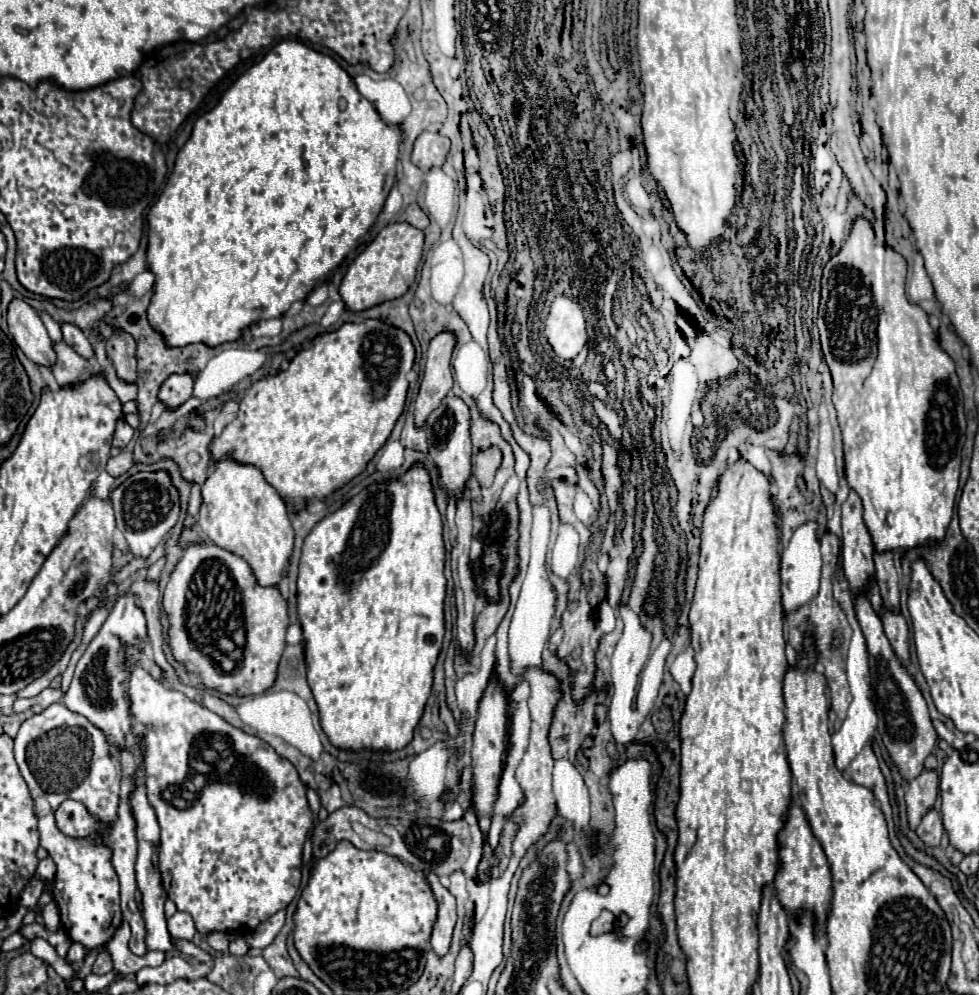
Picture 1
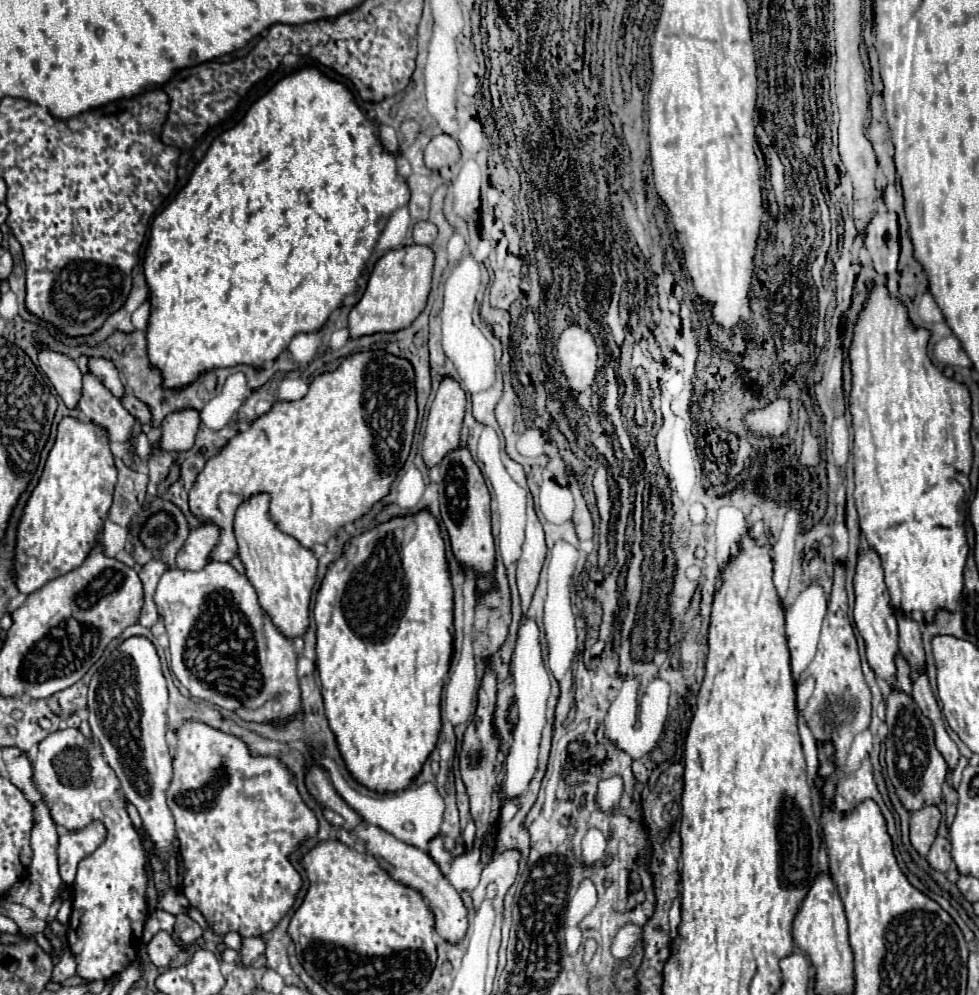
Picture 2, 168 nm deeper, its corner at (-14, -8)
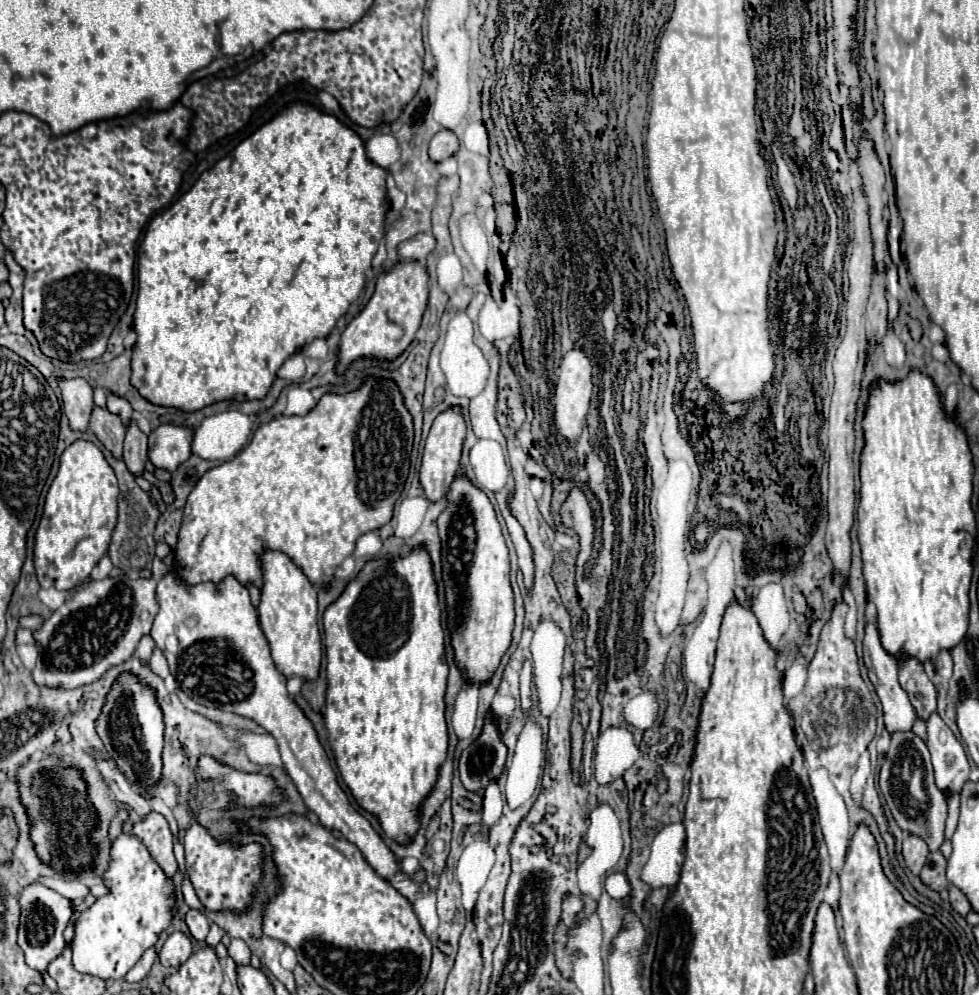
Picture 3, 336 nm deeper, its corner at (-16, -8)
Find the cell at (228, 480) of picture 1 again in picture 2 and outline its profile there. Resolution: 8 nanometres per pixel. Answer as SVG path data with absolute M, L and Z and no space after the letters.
M256 494L240 504L234 518L238 556L246 566L246 576L258 594L258 604L270 616L282 636L294 640L308 630L308 606L318 574L318 560L312 550L298 544L292 536L280 532L268 516L268 494Z

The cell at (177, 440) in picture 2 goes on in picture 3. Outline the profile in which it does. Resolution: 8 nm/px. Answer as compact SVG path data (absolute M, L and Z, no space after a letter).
M162 424L150 432L148 456L154 466L174 472L192 454L192 428Z

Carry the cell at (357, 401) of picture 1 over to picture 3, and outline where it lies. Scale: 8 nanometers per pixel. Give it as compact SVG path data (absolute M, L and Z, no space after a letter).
M368 376L364 380L364 384L348 394L334 394L328 392L324 394L316 406L304 414L304 416L276 416L270 422L262 424L260 428L254 430L254 436L250 440L250 444L246 448L242 448L232 460L222 462L216 468L210 468L192 488L186 508L184 508L184 520L182 520L182 528L178 534L178 546L174 548L174 558L176 558L176 574L188 582L188 584L196 584L196 582L218 582L220 578L232 574L236 576L242 584L256 584L262 586L262 574L260 574L260 566L258 566L258 554L264 548L270 550L282 550L286 552L300 568L302 572L308 576L308 580L312 584L322 584L324 580L330 580L334 576L334 570L340 566L340 562L350 556L354 552L354 540L366 532L372 532L380 526L384 526L386 522L390 522L392 518L392 508L396 498L400 496L404 482L408 478L408 468L410 468L410 452L412 452L412 440L414 440L414 424L412 424L412 414L408 412L406 404L404 404L404 396L400 392L400 388L396 386L394 380L380 380L374 376Z

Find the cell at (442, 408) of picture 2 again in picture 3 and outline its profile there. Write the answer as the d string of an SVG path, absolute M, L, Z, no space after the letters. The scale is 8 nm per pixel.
M450 406L444 412L440 412L430 428L430 434L424 444L424 454L422 454L422 466L420 466L420 482L424 488L424 494L428 500L440 500L444 498L452 478L458 472L460 466L460 454L462 454L462 444L466 438L466 422L462 416L460 406Z

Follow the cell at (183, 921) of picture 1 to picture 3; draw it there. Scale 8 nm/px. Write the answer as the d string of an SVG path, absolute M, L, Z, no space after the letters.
M188 910L188 914L186 914L186 926L188 926L192 938L198 940L198 942L202 942L206 938L206 934L208 934L208 920L198 910Z

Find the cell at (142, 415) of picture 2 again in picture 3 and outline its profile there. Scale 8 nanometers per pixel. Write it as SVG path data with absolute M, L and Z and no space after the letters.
M130 420L126 426L126 440L124 440L124 460L128 470L136 476L142 474L144 462L148 456L148 436L138 428L136 420Z

